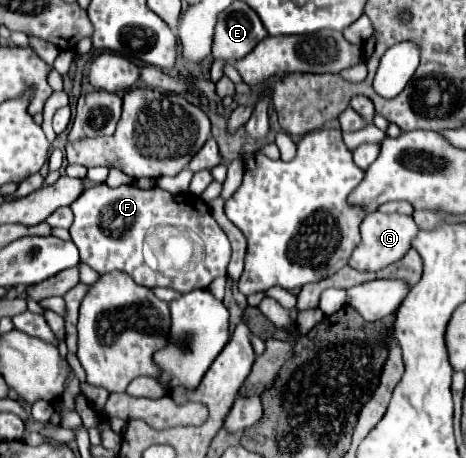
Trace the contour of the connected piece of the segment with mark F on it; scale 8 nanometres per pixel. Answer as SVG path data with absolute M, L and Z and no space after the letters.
M106 183L86 187L86 191L70 205L74 223L70 227L72 241L80 251L80 261L98 273L126 271L144 287L170 287L180 293L206 289L216 277L226 277L230 261L230 241L210 215L210 207L192 193L172 195L160 187L140 189L136 185L108 187Z

